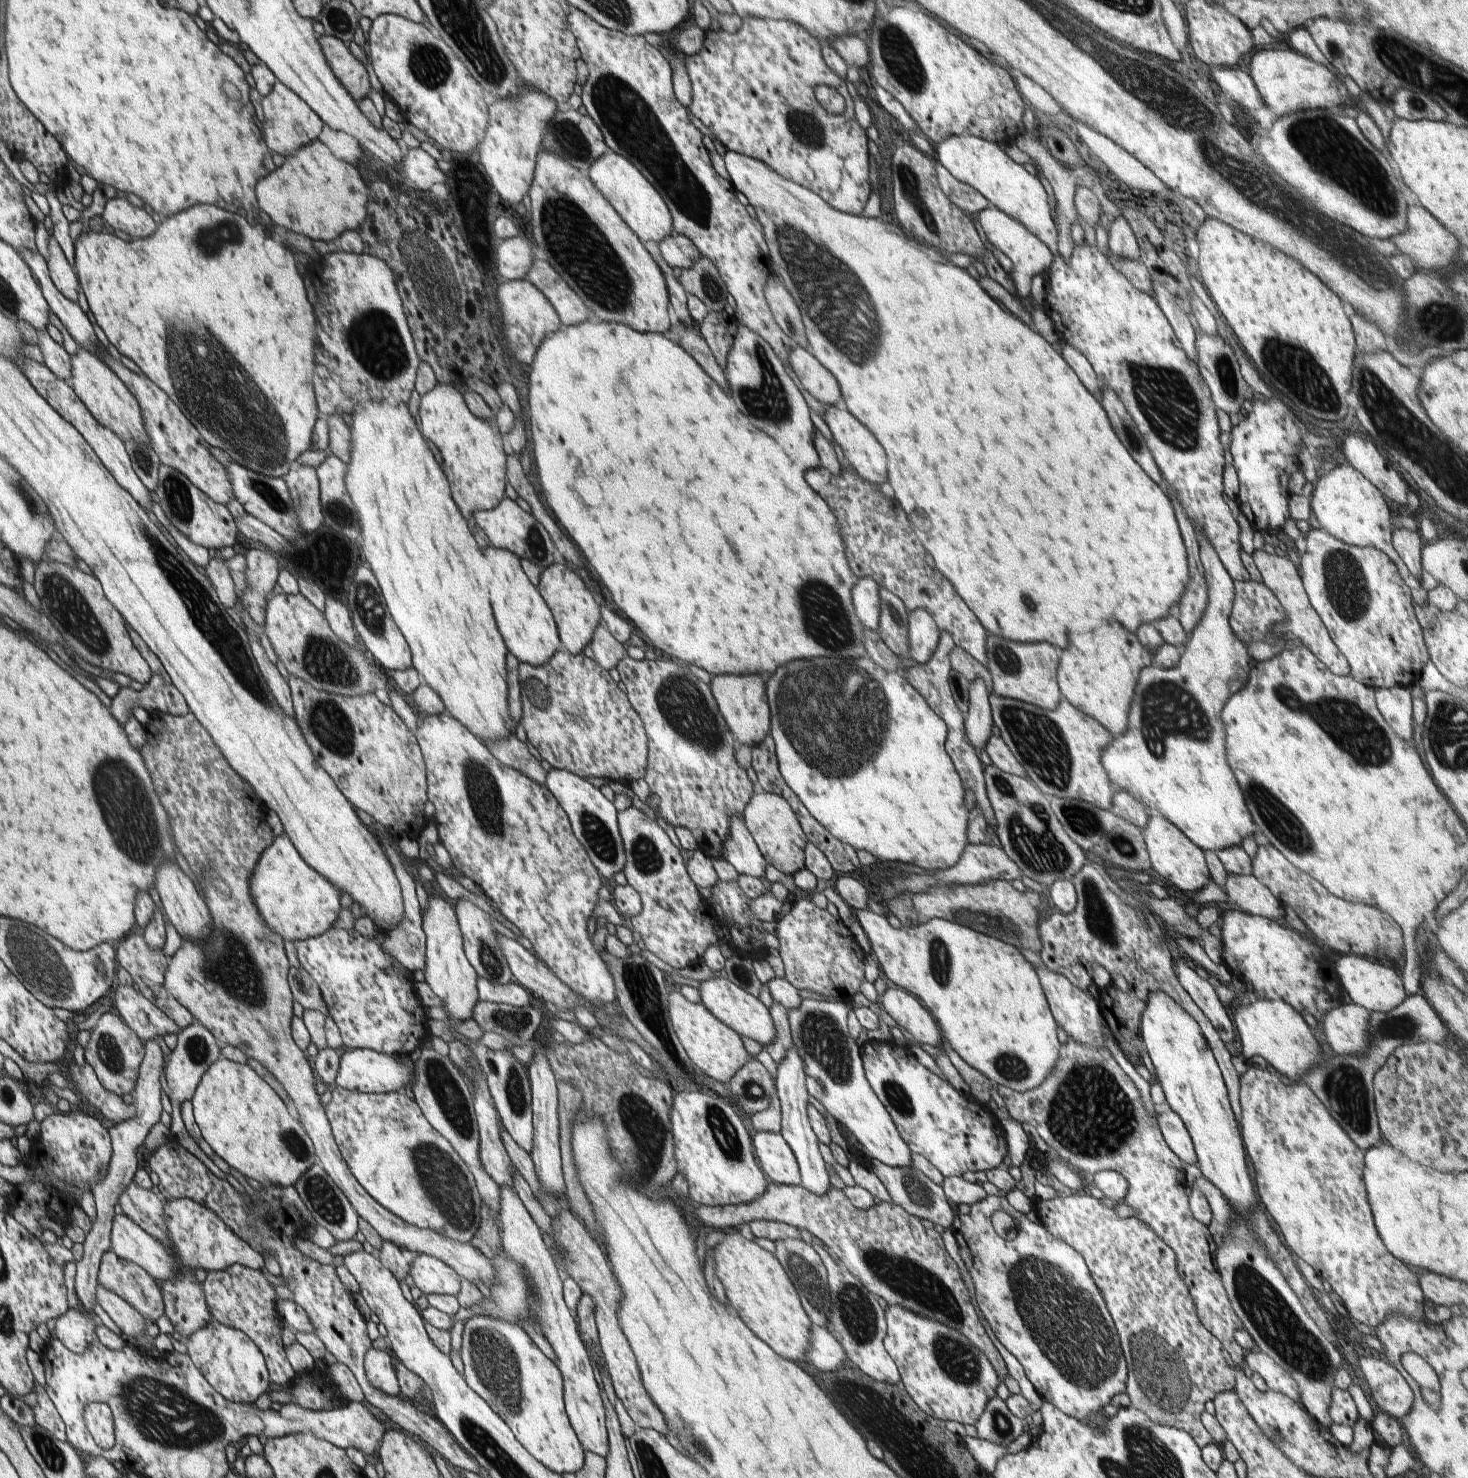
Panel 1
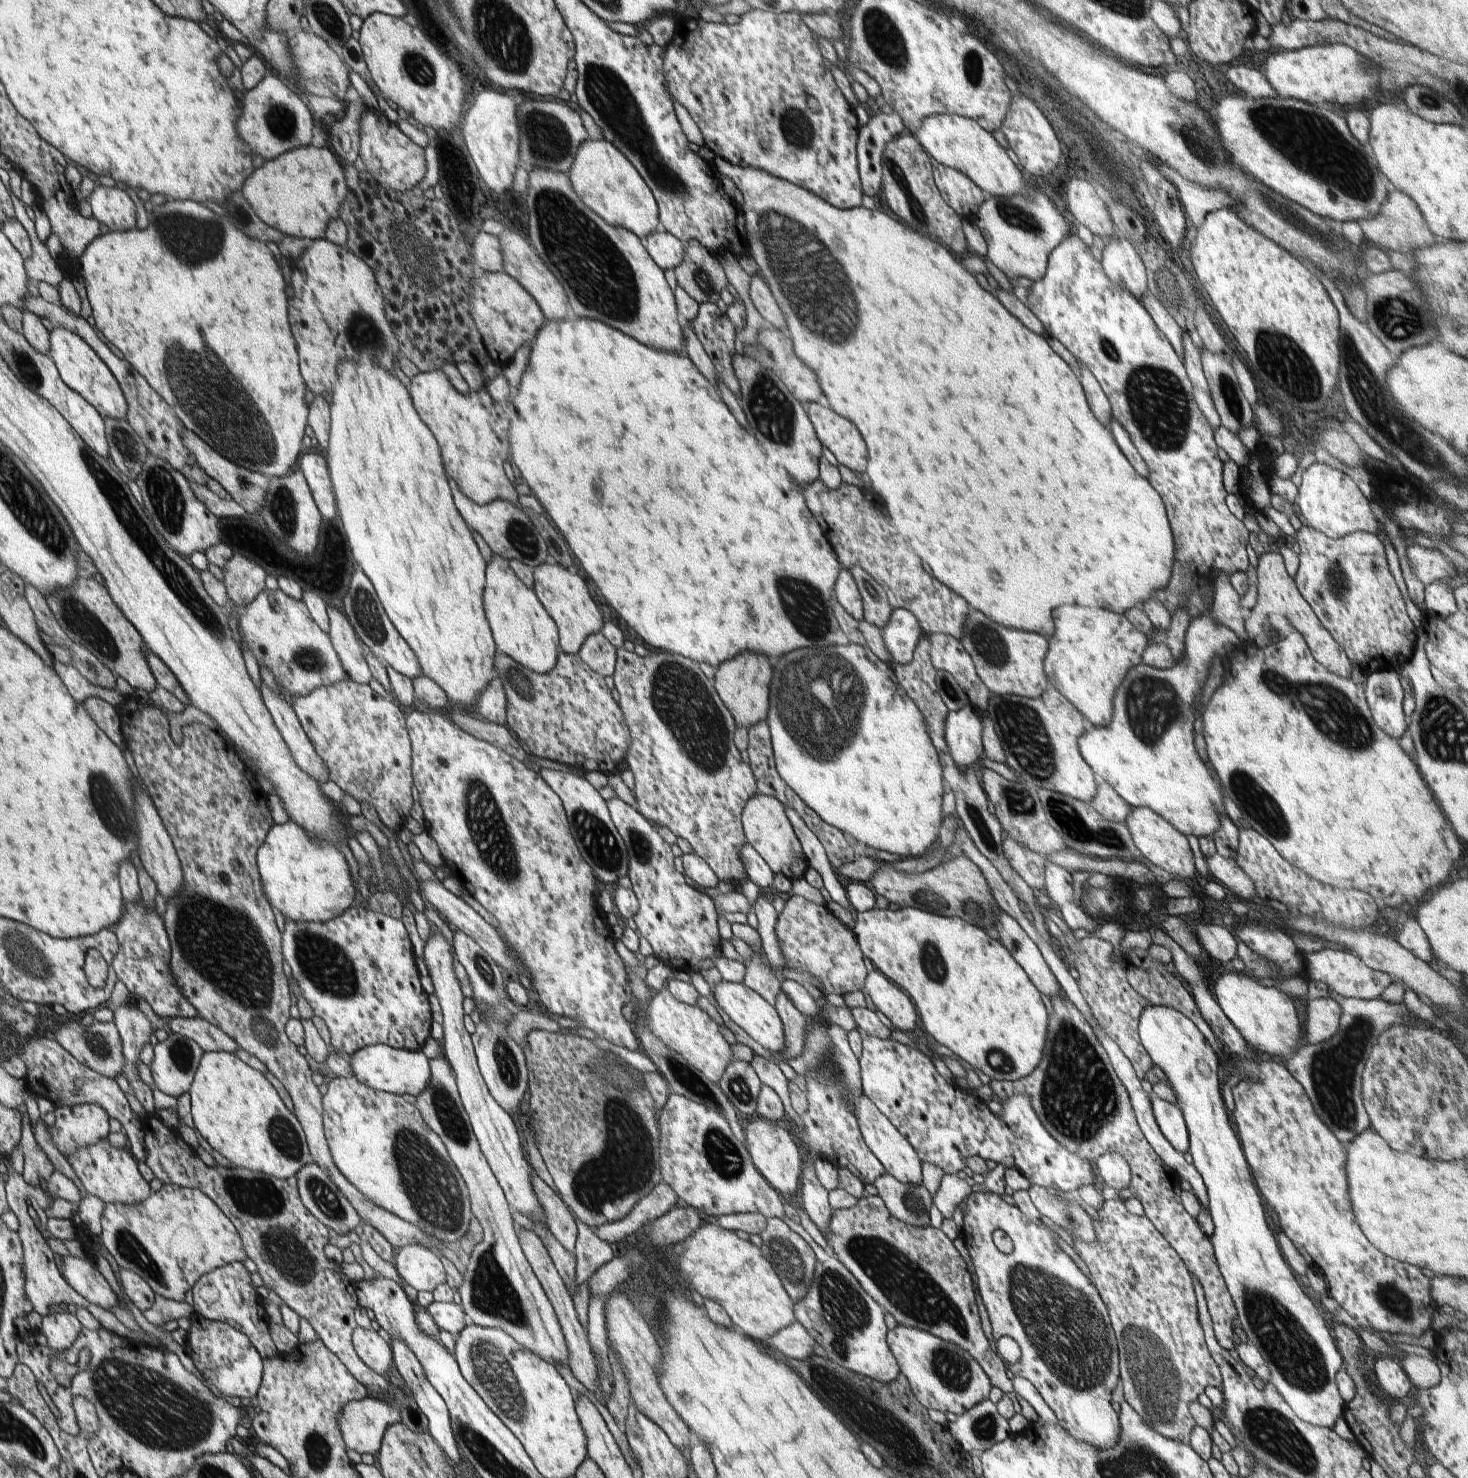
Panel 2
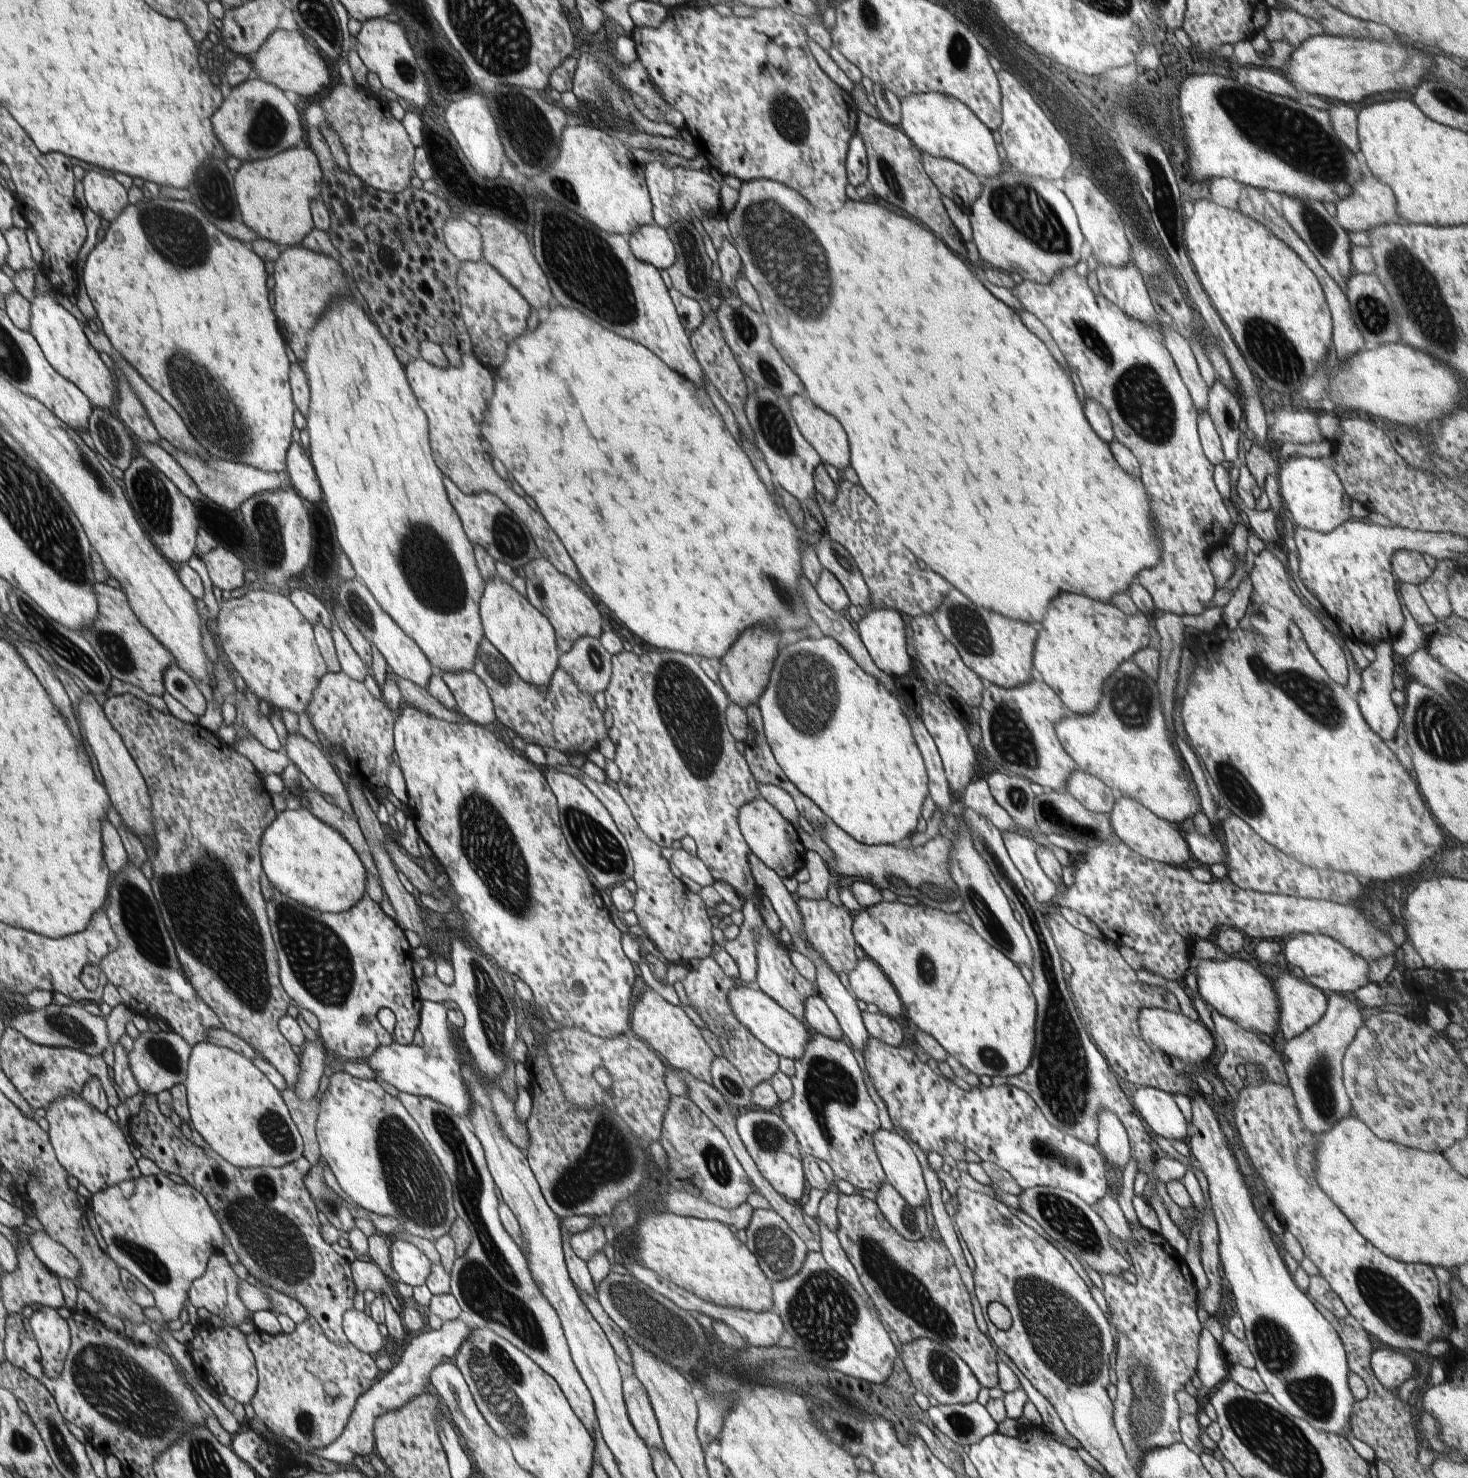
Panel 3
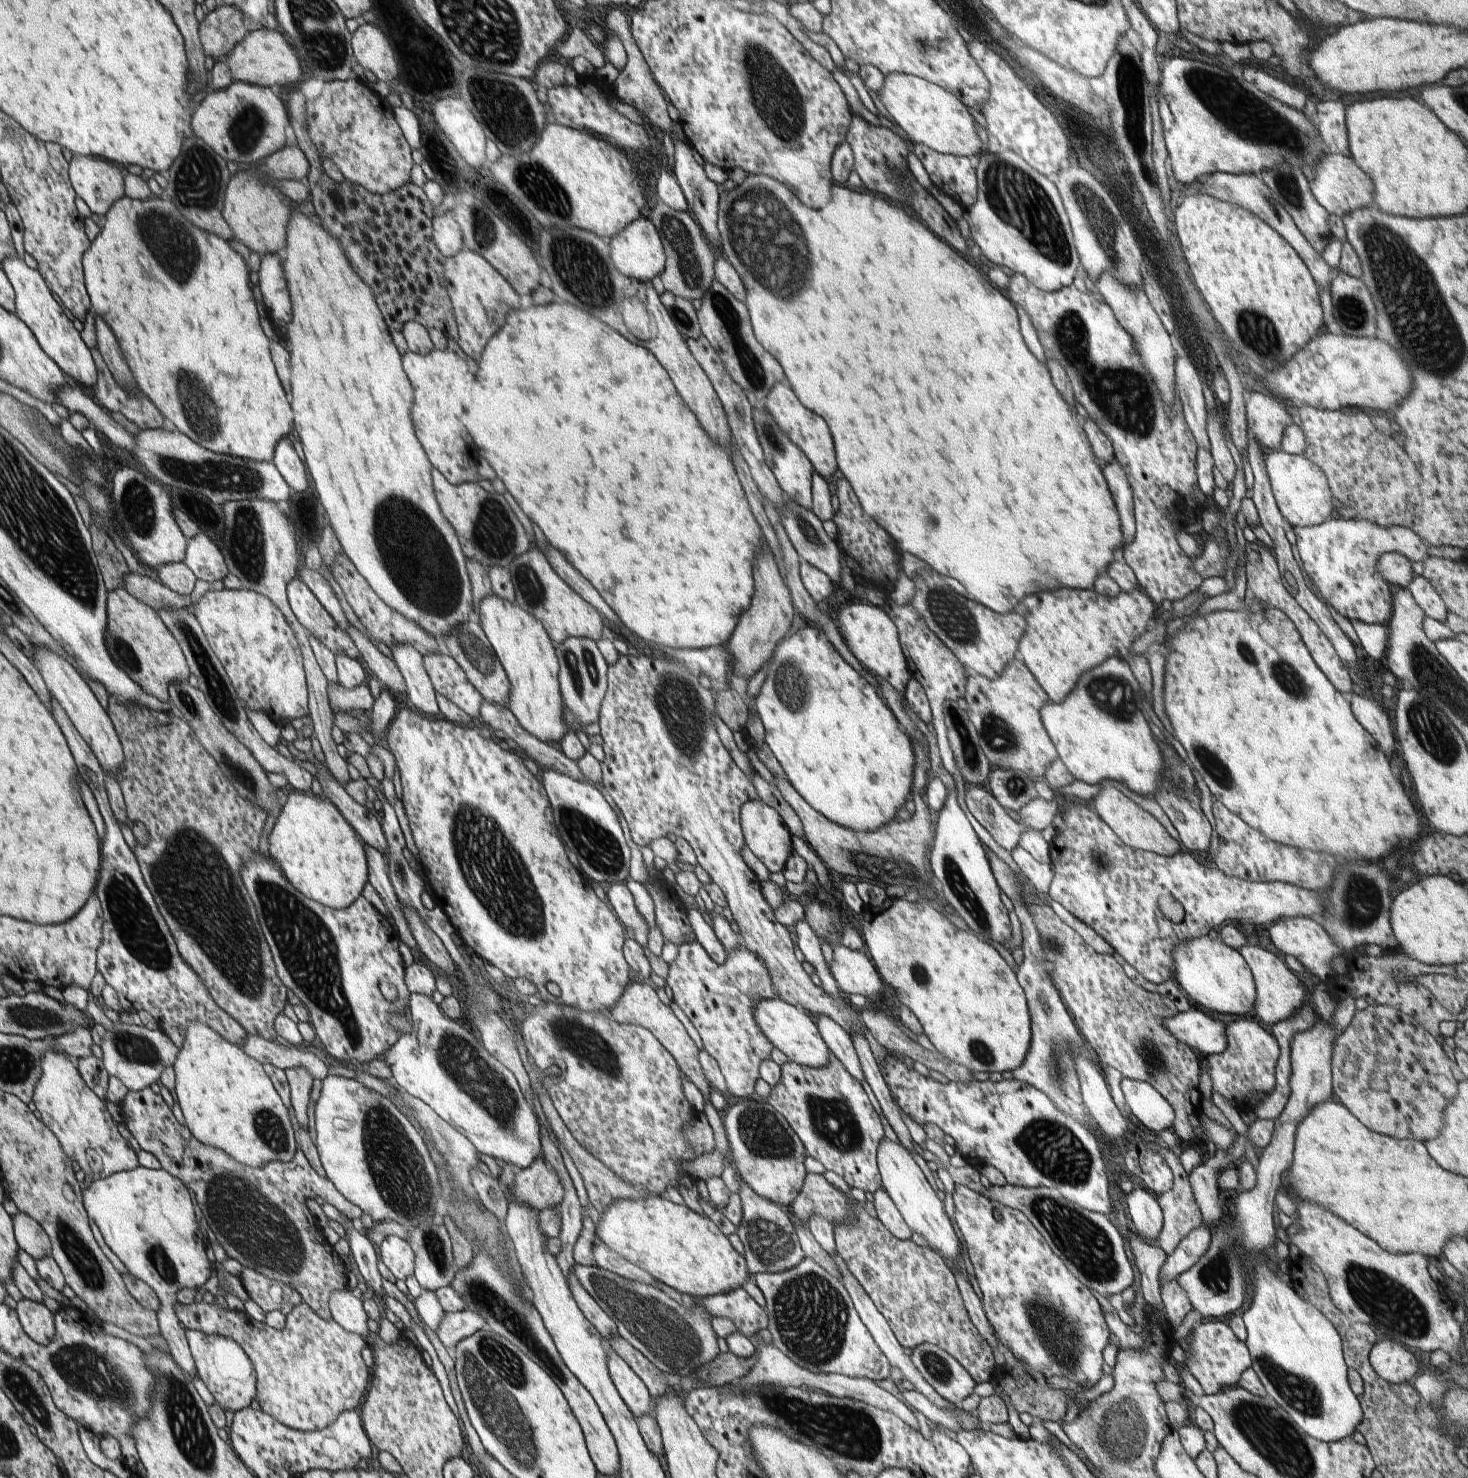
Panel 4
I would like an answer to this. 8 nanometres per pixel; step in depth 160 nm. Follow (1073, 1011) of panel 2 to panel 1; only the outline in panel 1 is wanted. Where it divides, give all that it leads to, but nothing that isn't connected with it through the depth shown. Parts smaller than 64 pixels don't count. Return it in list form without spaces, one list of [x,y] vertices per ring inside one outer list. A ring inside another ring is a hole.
[[[1069,1038],[1068,1044],[1061,1044],[1059,1059],[1050,1076],[1041,1085],[1025,1093],[1003,1086],[996,1086],[996,1090],[1004,1099],[1010,1117],[1021,1124],[1032,1124],[1046,1144],[1054,1148],[1070,1168],[1074,1166],[1074,1170],[1086,1172],[1089,1178],[1100,1171],[1116,1171],[1125,1176],[1129,1187],[1124,1202],[1136,1212],[1136,1218],[1144,1221],[1175,1252],[1177,1269],[1190,1290],[1202,1325],[1222,1344],[1236,1366],[1242,1367],[1246,1352],[1235,1340],[1235,1333],[1243,1329],[1242,1320],[1232,1310],[1219,1270],[1214,1264],[1214,1253],[1218,1246],[1208,1227],[1192,1214],[1189,1196],[1186,1194],[1188,1182],[1183,1162],[1166,1144],[1156,1114],[1151,1115],[1146,1110],[1138,1087],[1110,1052],[1106,1049],[1083,1047]]]

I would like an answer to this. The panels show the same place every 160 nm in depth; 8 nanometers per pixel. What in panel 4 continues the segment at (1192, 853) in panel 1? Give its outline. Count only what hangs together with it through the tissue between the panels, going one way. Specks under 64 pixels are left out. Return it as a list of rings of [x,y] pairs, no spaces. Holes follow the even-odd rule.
[[[1106,786],[1093,799],[1095,812],[1114,831],[1120,840],[1143,851],[1152,851],[1165,857],[1180,852],[1178,842],[1166,831],[1166,828],[1150,813],[1134,803],[1128,796],[1113,786]]]

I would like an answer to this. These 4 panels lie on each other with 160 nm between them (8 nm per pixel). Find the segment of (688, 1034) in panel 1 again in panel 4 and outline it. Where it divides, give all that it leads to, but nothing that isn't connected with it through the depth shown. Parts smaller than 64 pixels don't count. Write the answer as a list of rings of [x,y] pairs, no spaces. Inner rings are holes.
[[[637,978],[634,984],[630,984],[629,987],[626,987],[625,994],[622,995],[618,1004],[608,1012],[610,1012],[608,1016],[615,1021],[618,1021],[620,1024],[638,1025],[639,1027],[648,1029],[650,1032],[654,1033],[654,1036],[657,1037],[663,1045],[665,1045],[670,1054],[674,1056],[677,1064],[681,1066],[682,1072],[685,1072],[687,1078],[698,1087],[700,1092],[702,1092],[705,1100],[705,1110],[703,1113],[707,1116],[710,1126],[712,1127],[717,1149],[720,1150],[720,1154],[730,1152],[731,1148],[729,1146],[723,1120],[718,1115],[718,1110],[710,1102],[710,1088],[712,1086],[708,1082],[699,1061],[699,1052],[701,1050],[699,1050],[698,1046],[692,1042],[692,1038],[688,1036],[688,1032],[686,1031],[686,1028],[682,1026],[682,1022],[674,1016],[672,1008],[668,1008],[666,1004],[660,1002],[660,998],[658,998],[658,994],[654,992],[652,986],[641,984],[640,979]]]

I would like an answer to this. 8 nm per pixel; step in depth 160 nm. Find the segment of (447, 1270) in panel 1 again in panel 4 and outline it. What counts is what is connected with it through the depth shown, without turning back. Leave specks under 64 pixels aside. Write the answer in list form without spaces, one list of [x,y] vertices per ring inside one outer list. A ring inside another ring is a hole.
[[[392,1235],[382,1241],[376,1248],[382,1262],[397,1279],[405,1280],[415,1274],[415,1252],[410,1243],[402,1237]]]

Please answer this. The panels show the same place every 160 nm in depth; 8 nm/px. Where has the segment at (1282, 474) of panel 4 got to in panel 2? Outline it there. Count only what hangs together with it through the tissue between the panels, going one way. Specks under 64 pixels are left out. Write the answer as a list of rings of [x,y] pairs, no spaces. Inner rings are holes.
[[[1315,462],[1302,473],[1294,506],[1295,511],[1302,515],[1306,526],[1322,532],[1326,537],[1338,539],[1350,532],[1370,532],[1370,534],[1380,532],[1381,524],[1376,520],[1370,502],[1371,500],[1362,494],[1350,476]]]

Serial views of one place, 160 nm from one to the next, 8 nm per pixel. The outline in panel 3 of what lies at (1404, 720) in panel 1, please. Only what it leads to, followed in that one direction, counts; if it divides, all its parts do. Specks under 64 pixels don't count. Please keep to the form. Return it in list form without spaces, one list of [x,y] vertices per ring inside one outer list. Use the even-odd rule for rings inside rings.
[[[1380,640],[1372,644],[1376,655],[1374,662],[1370,662],[1367,668],[1362,670],[1362,687],[1358,692],[1358,706],[1360,712],[1369,728],[1372,728],[1384,742],[1395,739],[1396,730],[1400,726],[1398,707],[1392,701],[1392,691],[1395,690],[1392,682],[1394,671],[1399,669],[1397,661],[1394,660],[1393,646],[1390,640]]]

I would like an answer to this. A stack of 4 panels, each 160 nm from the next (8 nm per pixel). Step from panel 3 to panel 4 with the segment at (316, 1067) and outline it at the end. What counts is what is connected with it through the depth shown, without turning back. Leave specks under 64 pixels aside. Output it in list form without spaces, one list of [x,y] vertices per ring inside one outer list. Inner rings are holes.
[[[303,1066],[290,1067],[285,1070],[288,1089],[291,1094],[291,1106],[299,1123],[308,1129],[308,1103],[311,1101],[312,1090],[317,1081],[311,1072]]]

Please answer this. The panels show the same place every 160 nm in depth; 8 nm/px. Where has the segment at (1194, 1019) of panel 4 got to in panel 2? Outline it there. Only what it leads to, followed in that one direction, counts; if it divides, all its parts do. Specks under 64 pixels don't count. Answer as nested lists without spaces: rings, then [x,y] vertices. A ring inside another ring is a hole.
[[[1150,1005],[1140,1016],[1138,1034],[1143,1048],[1148,1052],[1156,1071],[1174,1091],[1176,1105],[1180,1108],[1189,1135],[1189,1152],[1194,1159],[1194,1167],[1201,1175],[1207,1189],[1207,1208],[1214,1221],[1214,1246],[1218,1269],[1232,1296],[1240,1327],[1251,1343],[1266,1360],[1270,1380],[1292,1412],[1302,1421],[1316,1427],[1334,1429],[1338,1418],[1343,1417],[1345,1401],[1340,1395],[1336,1376],[1343,1368],[1343,1357],[1328,1330],[1324,1318],[1314,1302],[1304,1294],[1296,1276],[1282,1254],[1279,1244],[1270,1231],[1264,1216],[1264,1206],[1259,1190],[1254,1186],[1251,1170],[1236,1138],[1227,1109],[1227,1102],[1221,1094],[1221,1078],[1218,1078],[1219,1058],[1206,1040],[1206,1036],[1182,1012],[1165,1005]]]

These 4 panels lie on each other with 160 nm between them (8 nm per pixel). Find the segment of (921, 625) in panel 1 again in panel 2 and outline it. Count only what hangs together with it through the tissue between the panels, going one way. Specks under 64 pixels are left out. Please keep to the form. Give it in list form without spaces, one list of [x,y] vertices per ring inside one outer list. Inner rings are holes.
[[[894,609],[890,620],[880,630],[890,664],[909,664],[914,657],[916,644],[924,636],[918,620],[908,610]]]

